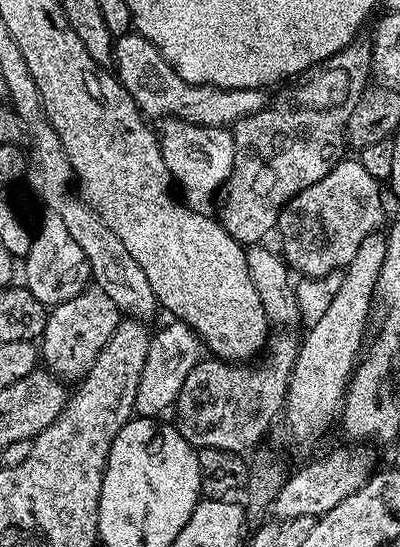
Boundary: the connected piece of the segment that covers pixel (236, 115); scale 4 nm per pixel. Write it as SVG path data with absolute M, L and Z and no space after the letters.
M136 33L116 36L113 45L115 74L131 93L137 107L146 116L186 119L204 127L229 127L251 113L259 113L267 106L266 92L255 89L223 89L211 85L195 85L183 81L175 69L161 56L159 49Z

